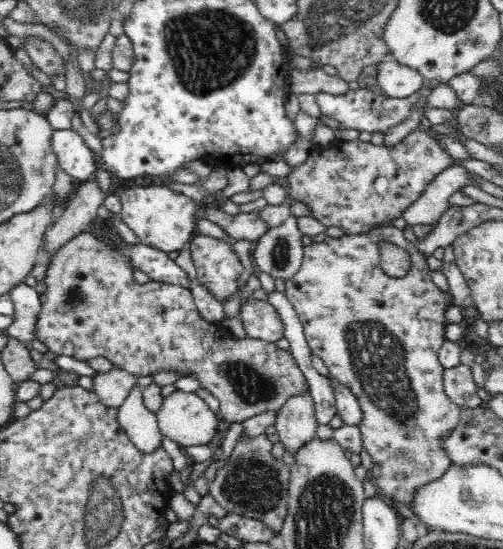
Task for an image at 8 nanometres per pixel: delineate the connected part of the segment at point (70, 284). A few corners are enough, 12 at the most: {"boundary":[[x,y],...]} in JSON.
{"boundary":[[88,231],[47,258],[35,339],[174,370],[227,425],[310,388],[290,351],[138,284]]}

